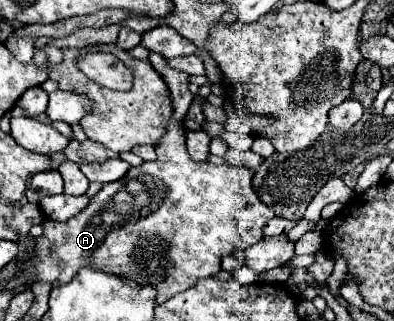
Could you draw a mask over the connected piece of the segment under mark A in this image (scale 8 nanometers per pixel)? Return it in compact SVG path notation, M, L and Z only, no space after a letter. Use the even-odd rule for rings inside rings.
M150 53L148 61L164 81L172 93L174 117L170 119L168 131L162 137L162 143L156 147L158 159L152 163L142 163L140 167L132 167L122 179L104 185L96 197L88 203L84 211L74 215L72 219L60 223L46 219L42 223L44 235L36 239L34 259L24 263L22 273L34 273L34 281L46 281L54 287L66 285L76 277L82 267L94 267L106 271L110 275L118 275L124 279L134 279L140 285L152 285L158 291L156 303L164 303L176 293L192 287L198 279L212 277L220 273L220 261L224 255L236 249L248 249L256 245L264 237L264 223L274 217L274 211L266 207L252 189L254 171L248 167L236 167L230 163L212 165L212 163L194 163L186 151L186 141L182 137L182 119L194 99L188 85L188 75L168 67L168 61L162 55Z

